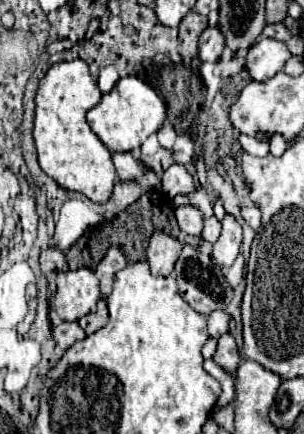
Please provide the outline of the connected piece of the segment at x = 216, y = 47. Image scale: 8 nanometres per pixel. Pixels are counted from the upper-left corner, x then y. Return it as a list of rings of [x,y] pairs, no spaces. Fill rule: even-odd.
[[[208,27],[200,37],[198,37],[198,57],[204,63],[214,63],[220,59],[224,51],[224,37],[218,27]]]

